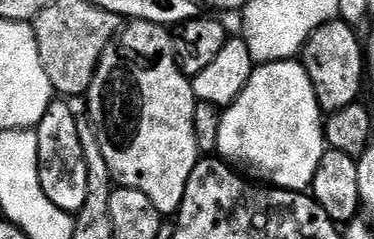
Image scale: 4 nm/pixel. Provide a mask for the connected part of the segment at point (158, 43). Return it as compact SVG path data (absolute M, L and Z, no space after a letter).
M142 19L126 22L121 30L118 31L112 43L107 45L107 49L99 61L97 72L87 92L87 100L89 99L87 118L93 124L94 131L97 132L99 149L103 149L103 157L107 161L107 169L111 169L114 184L130 187L131 189L139 189L139 193L144 193L151 201L151 205L155 205L155 209L159 209L162 217L176 216L177 210L183 205L183 193L187 193L187 181L191 181L191 173L195 169L199 158L197 142L195 141L195 109L198 101L193 96L193 85L190 76L184 75L175 61L173 37L174 32L170 28L158 23L143 21Z

